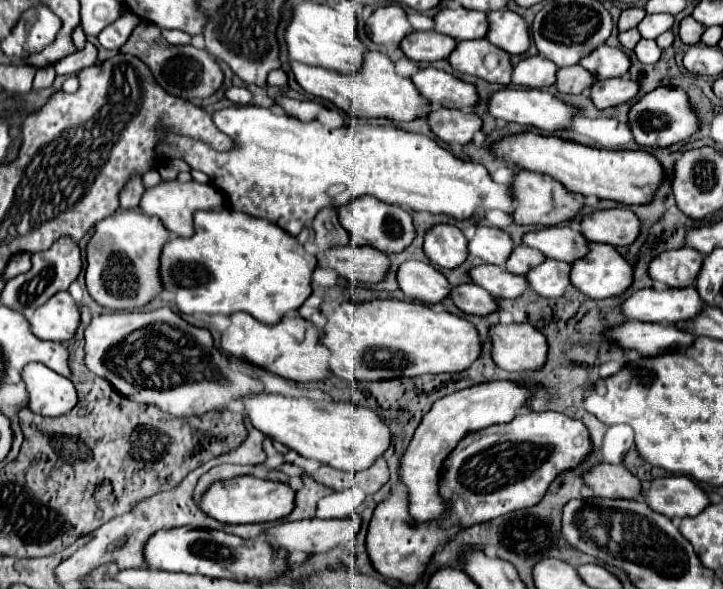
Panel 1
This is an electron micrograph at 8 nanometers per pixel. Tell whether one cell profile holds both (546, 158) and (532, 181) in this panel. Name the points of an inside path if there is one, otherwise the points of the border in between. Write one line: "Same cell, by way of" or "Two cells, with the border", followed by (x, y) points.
Two cells, with the border (518, 170), (523, 169), (548, 174), (574, 193)

